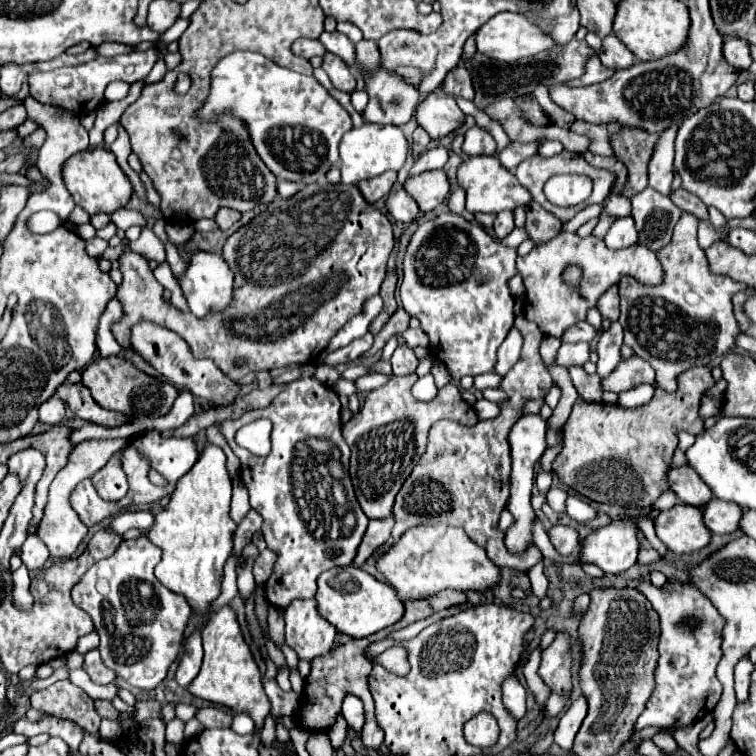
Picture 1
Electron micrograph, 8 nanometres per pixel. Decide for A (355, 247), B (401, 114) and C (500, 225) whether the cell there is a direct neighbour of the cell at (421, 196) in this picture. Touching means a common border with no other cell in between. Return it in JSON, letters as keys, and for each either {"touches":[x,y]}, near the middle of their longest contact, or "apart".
{"A":"apart","B":"apart","C":"apart"}

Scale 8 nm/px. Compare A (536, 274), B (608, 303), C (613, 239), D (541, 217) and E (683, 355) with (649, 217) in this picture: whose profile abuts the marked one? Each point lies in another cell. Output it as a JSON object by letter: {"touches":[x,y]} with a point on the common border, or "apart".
{"A":{"touches":[646,247]},"B":"apart","C":{"touches":[635,227]},"D":"apart","E":{"touches":[671,235]}}

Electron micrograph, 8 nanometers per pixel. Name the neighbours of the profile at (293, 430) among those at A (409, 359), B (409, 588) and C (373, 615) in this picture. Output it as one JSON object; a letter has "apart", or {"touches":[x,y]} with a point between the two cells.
{"A":"apart","B":"apart","C":{"touches":[325,571]}}

